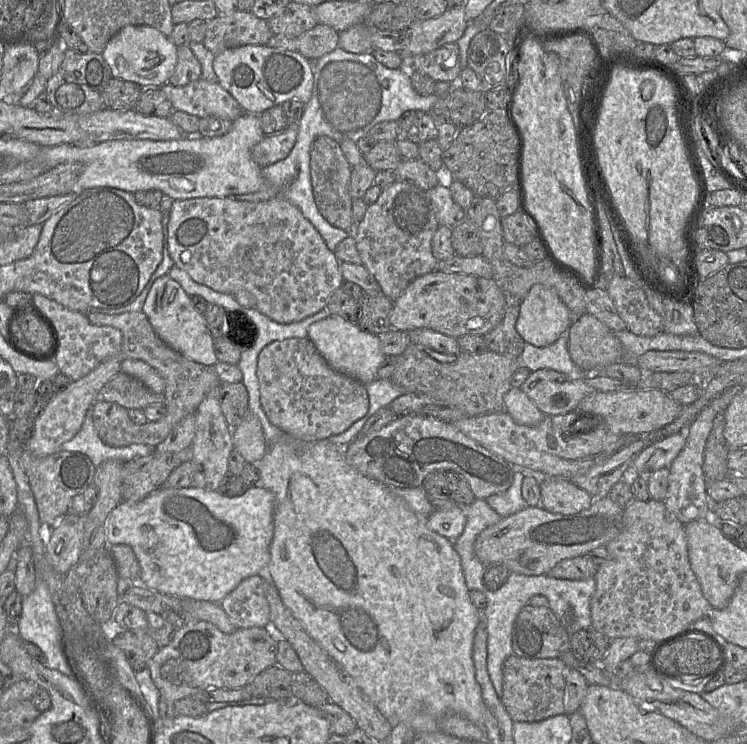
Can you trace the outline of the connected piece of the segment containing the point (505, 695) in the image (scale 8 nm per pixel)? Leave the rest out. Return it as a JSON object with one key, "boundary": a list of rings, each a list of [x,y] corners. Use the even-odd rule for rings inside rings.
{"boundary":[[[513,654],[505,660],[502,693],[499,697],[514,722],[535,722],[566,713],[565,667],[560,658],[529,659]]]}

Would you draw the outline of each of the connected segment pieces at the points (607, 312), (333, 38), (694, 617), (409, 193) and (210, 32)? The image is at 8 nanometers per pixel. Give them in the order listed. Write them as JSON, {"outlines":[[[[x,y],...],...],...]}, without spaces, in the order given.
{"outlines":[[[[598,287],[585,292],[586,313],[596,317],[612,331],[626,331],[627,326],[619,316],[612,298]]],[[[317,23],[297,40],[297,52],[308,60],[316,61],[338,47],[339,34],[332,27]]],[[[633,499],[632,502],[626,506],[625,508],[623,508],[623,512],[622,512],[622,523],[621,523],[621,529],[620,529],[620,532],[619,534],[614,538],[612,539],[611,541],[609,541],[606,545],[605,545],[608,553],[609,553],[609,560],[607,560],[605,563],[601,564],[598,566],[598,569],[597,569],[597,572],[595,574],[595,583],[596,583],[596,589],[595,589],[595,592],[594,592],[594,595],[591,599],[591,603],[590,603],[590,610],[591,610],[591,616],[592,616],[592,628],[597,630],[598,632],[604,634],[606,637],[608,637],[610,640],[611,639],[614,639],[614,638],[619,638],[619,637],[633,637],[633,638],[636,638],[636,639],[650,639],[650,640],[654,640],[657,642],[655,648],[657,647],[660,647],[661,645],[663,644],[667,644],[667,643],[670,643],[670,642],[673,642],[673,641],[676,641],[678,639],[682,639],[692,633],[695,633],[695,632],[698,632],[698,631],[701,631],[701,632],[704,632],[704,633],[707,633],[705,632],[704,630],[701,630],[701,629],[698,629],[698,628],[694,628],[692,627],[693,624],[701,619],[704,619],[704,618],[707,618],[710,613],[713,611],[713,607],[708,603],[708,601],[705,599],[705,597],[703,596],[702,594],[702,591],[701,591],[701,587],[700,587],[700,584],[694,574],[694,572],[692,571],[691,567],[690,567],[690,562],[689,562],[689,559],[688,559],[688,548],[687,548],[687,539],[686,539],[686,533],[685,533],[685,525],[683,525],[675,516],[673,516],[665,507],[664,503],[663,502],[660,502],[660,501],[656,501],[654,499],[650,499],[648,501],[641,501],[639,499]]],[[[397,180],[383,188],[377,201],[367,207],[354,240],[362,265],[375,277],[381,291],[391,301],[395,301],[414,279],[436,269],[438,260],[432,253],[431,242],[438,227],[438,220],[427,192],[407,181]]],[[[236,9],[229,15],[208,20],[203,44],[216,56],[240,46],[266,45],[272,35],[267,20],[251,11]]]]}

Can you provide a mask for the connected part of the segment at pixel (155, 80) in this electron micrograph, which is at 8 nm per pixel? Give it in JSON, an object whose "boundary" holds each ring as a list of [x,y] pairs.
{"boundary":[[[128,25],[120,29],[101,54],[116,78],[134,82],[140,87],[160,88],[175,71],[178,47],[170,37],[147,25]]]}

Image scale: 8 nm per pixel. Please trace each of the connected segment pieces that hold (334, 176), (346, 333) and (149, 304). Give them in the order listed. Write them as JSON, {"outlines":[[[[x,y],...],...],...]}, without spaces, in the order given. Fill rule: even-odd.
{"outlines":[[[[327,136],[317,137],[310,150],[310,175],[314,200],[321,215],[334,227],[348,231],[352,225],[352,197],[349,194],[351,166],[339,144]]],[[[330,315],[310,325],[307,338],[313,342],[324,360],[334,370],[347,374],[367,385],[376,379],[378,368],[385,356],[381,351],[380,336],[362,330],[356,322],[346,320],[337,315]]],[[[167,274],[158,277],[152,284],[145,299],[142,312],[147,316],[157,336],[172,349],[186,358],[214,366],[218,359],[214,352],[213,336],[206,320],[192,304],[190,296]]]]}

